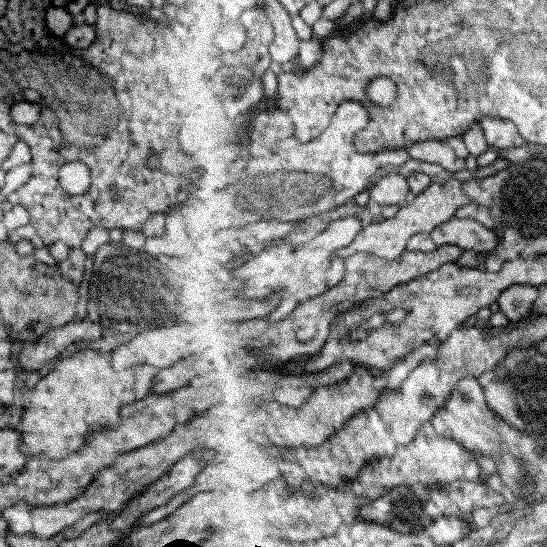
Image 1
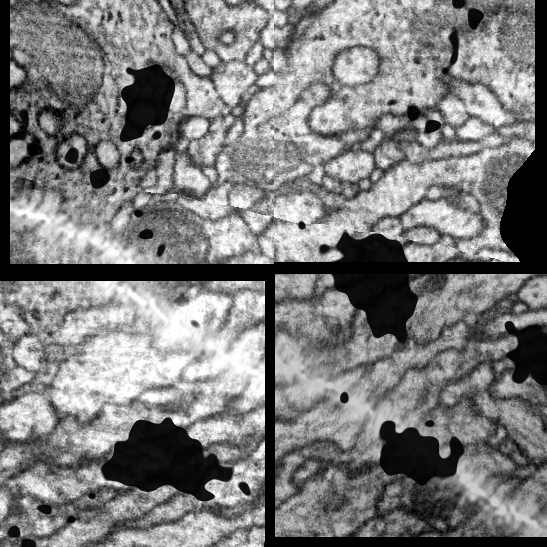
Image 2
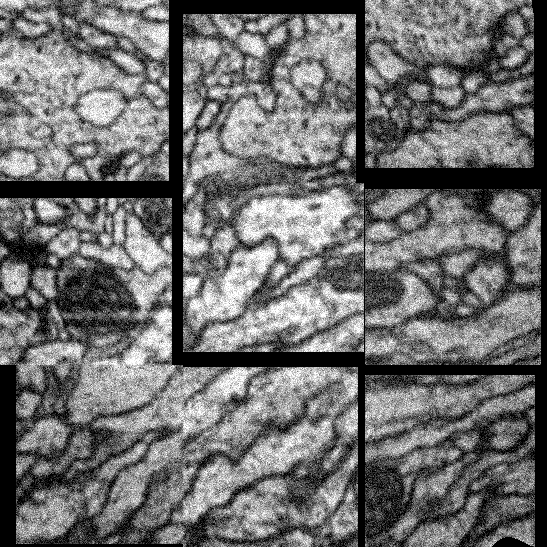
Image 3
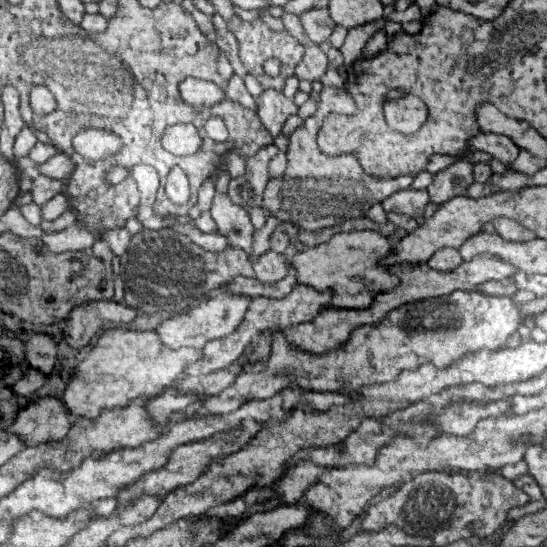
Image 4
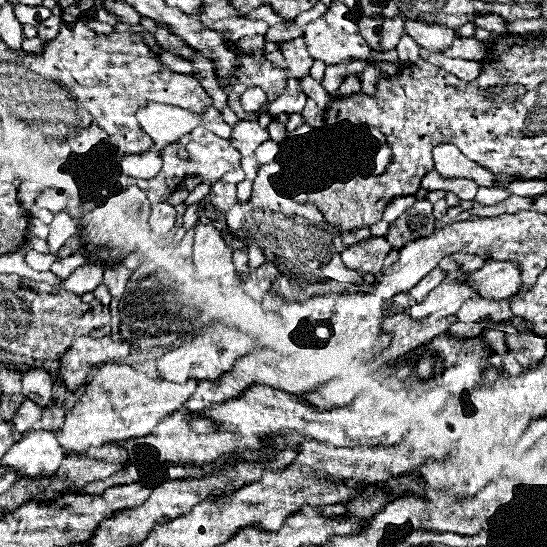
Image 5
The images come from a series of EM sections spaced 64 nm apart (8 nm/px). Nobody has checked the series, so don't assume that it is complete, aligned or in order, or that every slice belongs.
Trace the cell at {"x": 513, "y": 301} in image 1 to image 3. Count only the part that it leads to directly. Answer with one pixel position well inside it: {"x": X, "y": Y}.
{"x": 489, "y": 278}

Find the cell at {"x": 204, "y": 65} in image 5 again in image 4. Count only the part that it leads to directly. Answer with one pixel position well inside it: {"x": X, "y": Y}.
{"x": 226, "y": 41}

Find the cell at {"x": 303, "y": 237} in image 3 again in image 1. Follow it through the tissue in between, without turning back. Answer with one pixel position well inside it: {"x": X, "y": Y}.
{"x": 304, "y": 268}

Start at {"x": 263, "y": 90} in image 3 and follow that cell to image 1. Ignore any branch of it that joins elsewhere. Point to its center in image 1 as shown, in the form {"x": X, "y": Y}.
{"x": 299, "y": 183}

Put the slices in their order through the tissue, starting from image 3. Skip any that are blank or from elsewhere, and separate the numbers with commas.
3, 5, 4, 2, 1

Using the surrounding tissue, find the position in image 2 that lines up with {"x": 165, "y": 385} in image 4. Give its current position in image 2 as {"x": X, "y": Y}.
{"x": 170, "y": 386}

